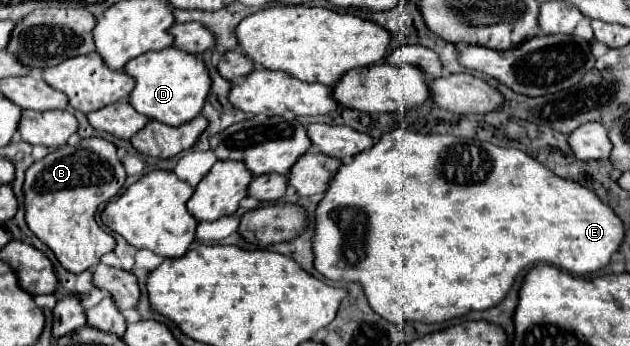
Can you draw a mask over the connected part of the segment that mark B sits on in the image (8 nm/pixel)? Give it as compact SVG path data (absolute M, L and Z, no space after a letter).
M87 138L81 140L79 146L61 146L57 150L51 150L43 160L33 162L27 172L25 172L25 182L23 182L23 204L25 204L25 222L29 230L43 242L47 244L55 258L61 262L61 266L67 272L79 274L85 272L93 266L99 264L101 256L111 252L115 248L115 240L109 232L99 228L95 222L95 212L101 202L111 200L117 196L125 182L125 170L121 160L117 158L117 148L103 140L103 138Z

